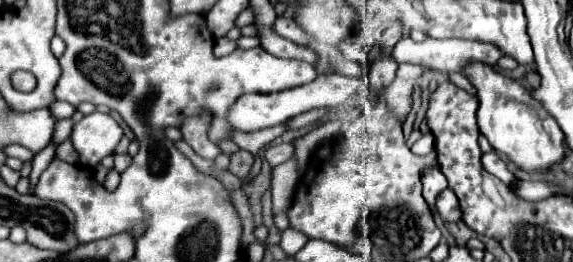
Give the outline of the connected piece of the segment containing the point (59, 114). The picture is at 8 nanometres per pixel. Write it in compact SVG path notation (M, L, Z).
M53 102L49 110L51 110L51 114L53 114L53 118L55 118L55 120L71 118L71 116L73 116L73 112L75 112L75 108L73 108L71 104L67 104L67 102Z

